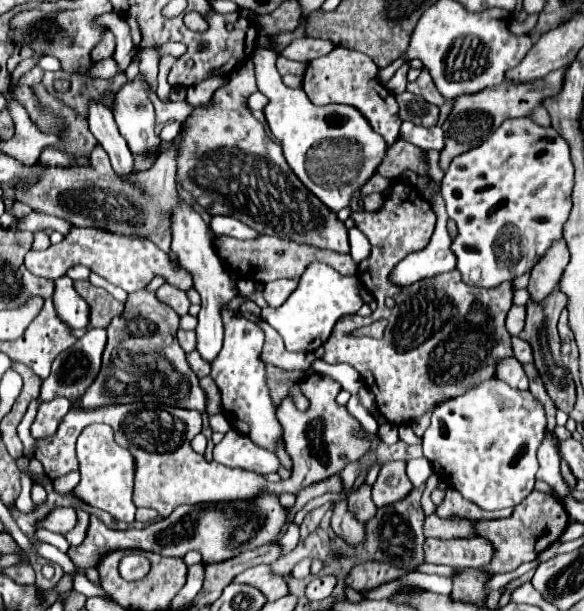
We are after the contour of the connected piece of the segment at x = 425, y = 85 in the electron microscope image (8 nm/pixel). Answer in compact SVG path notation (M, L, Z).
M423 68L421 76L415 82L407 84L407 90L417 94L417 96L421 96L421 98L425 98L429 104L435 104L435 106L443 106L445 104L445 98L435 88L435 84L433 84L433 80L431 80L431 76L429 76L429 72L425 68Z

